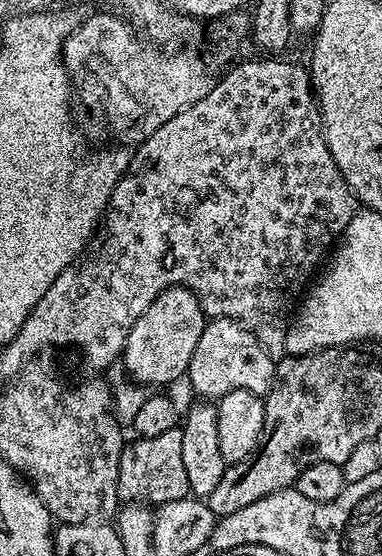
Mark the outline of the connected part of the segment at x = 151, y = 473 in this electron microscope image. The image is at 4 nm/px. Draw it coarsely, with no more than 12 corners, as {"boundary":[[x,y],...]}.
{"boundary":[[184,430],[126,442],[122,504],[189,495]]}

